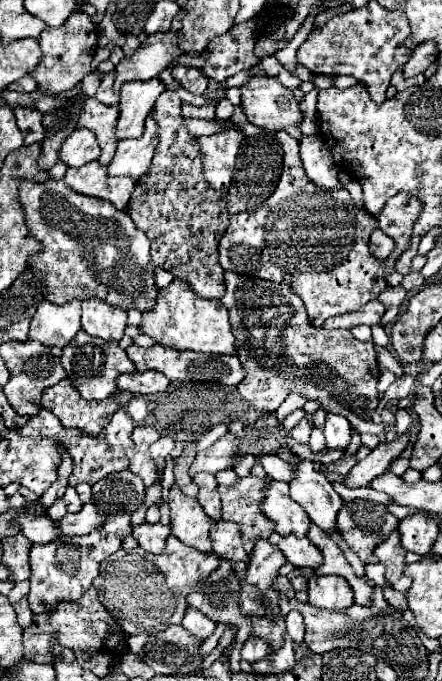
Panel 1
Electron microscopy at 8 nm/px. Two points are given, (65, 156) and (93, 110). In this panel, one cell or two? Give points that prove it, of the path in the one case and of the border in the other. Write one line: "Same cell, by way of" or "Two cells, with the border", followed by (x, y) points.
Two cells, with the border (77, 130), (80, 130), (80, 128), (89, 128), (90, 130), (92, 130), (92, 132), (94, 132), (101, 148), (100, 157), (97, 160)

